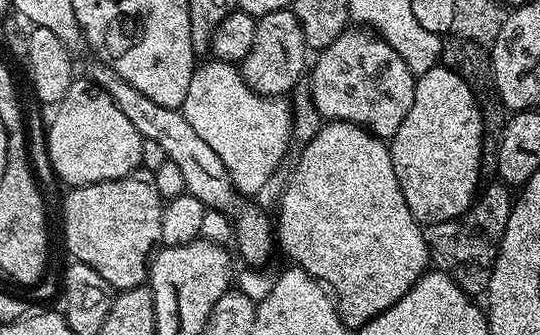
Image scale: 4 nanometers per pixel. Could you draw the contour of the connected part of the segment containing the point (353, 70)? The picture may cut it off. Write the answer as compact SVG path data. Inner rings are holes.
M349 27L335 39L326 49L316 54L317 62L312 62L307 73L307 92L313 99L318 114L326 122L350 121L362 125L369 132L382 139L392 139L395 131L399 131L403 119L407 119L407 111L411 111L411 103L415 103L415 87L417 77L403 63L403 55L395 51L395 47L382 39L378 34L365 27Z

